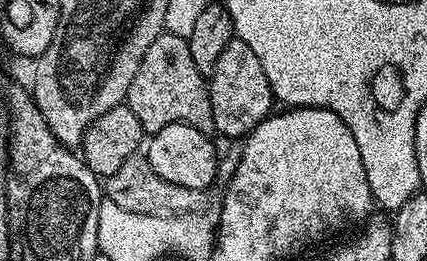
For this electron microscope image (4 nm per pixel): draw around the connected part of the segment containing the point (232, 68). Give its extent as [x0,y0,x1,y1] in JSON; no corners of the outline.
[208,40,274,139]

